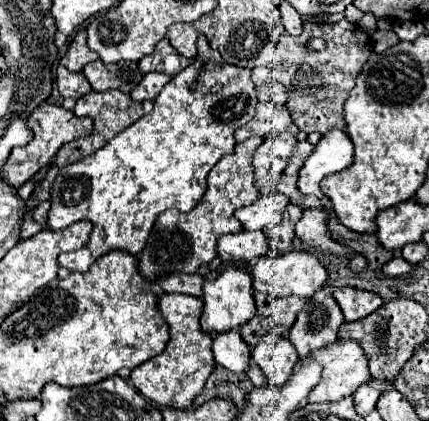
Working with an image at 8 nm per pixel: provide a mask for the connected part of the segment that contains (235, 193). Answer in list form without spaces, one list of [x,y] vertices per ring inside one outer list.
[[[251,137],[243,143],[237,143],[235,151],[231,155],[225,155],[209,171],[207,191],[193,211],[179,213],[177,209],[167,209],[157,217],[139,259],[139,269],[149,281],[155,281],[157,277],[169,273],[197,273],[199,265],[209,263],[217,255],[217,239],[221,235],[243,231],[241,223],[233,217],[233,213],[243,205],[255,203],[259,197],[259,191],[253,185],[251,165],[253,153],[259,143],[263,143],[263,137]]]

